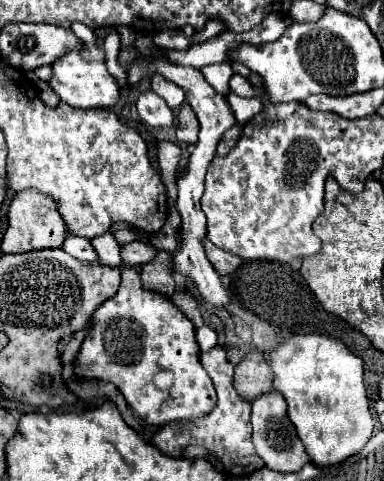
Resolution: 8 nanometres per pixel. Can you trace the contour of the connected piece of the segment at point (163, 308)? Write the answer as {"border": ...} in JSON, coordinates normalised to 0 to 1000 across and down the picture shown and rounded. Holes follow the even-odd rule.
{"border":[[[323,555],[307,609],[245,647],[245,684],[234,688],[234,696],[224,696],[208,734],[193,746],[193,775],[214,788],[255,788],[302,800],[365,871],[375,871],[391,884],[422,888],[469,871],[531,867],[563,846],[563,813],[552,788],[521,759],[516,742],[521,721],[510,713],[505,676],[469,651],[469,642],[458,642],[458,634],[448,634],[438,617],[370,601],[365,572],[354,559]],[[422,767],[453,767],[453,796],[432,813],[411,809],[401,796],[401,784]]]}

